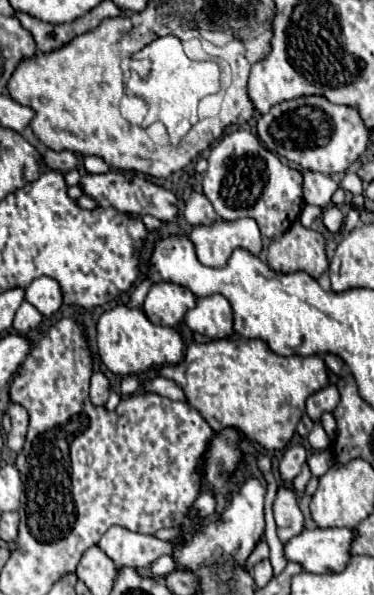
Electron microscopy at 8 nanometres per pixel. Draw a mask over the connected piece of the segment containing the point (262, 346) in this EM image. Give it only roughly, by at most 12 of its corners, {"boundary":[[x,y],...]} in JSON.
{"boundary":[[261,339],[191,343],[159,375],[211,429],[287,447],[319,355]]}

